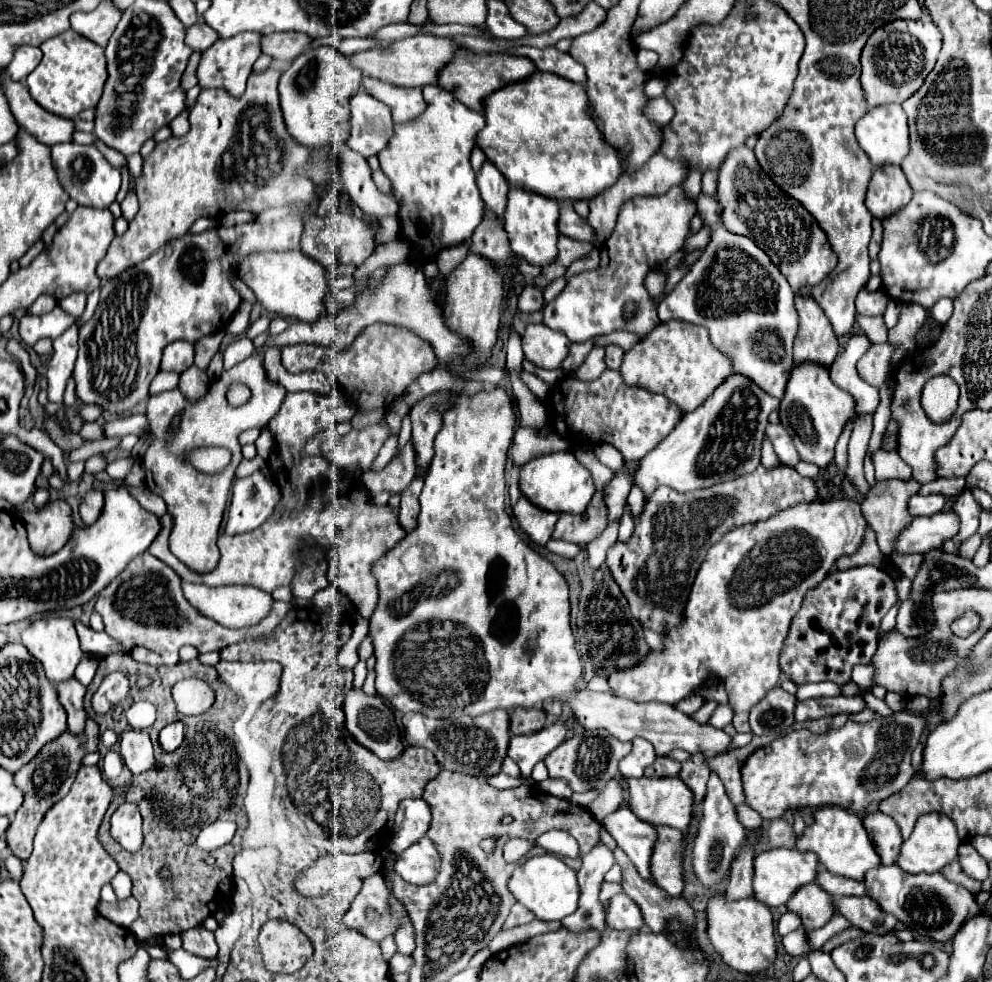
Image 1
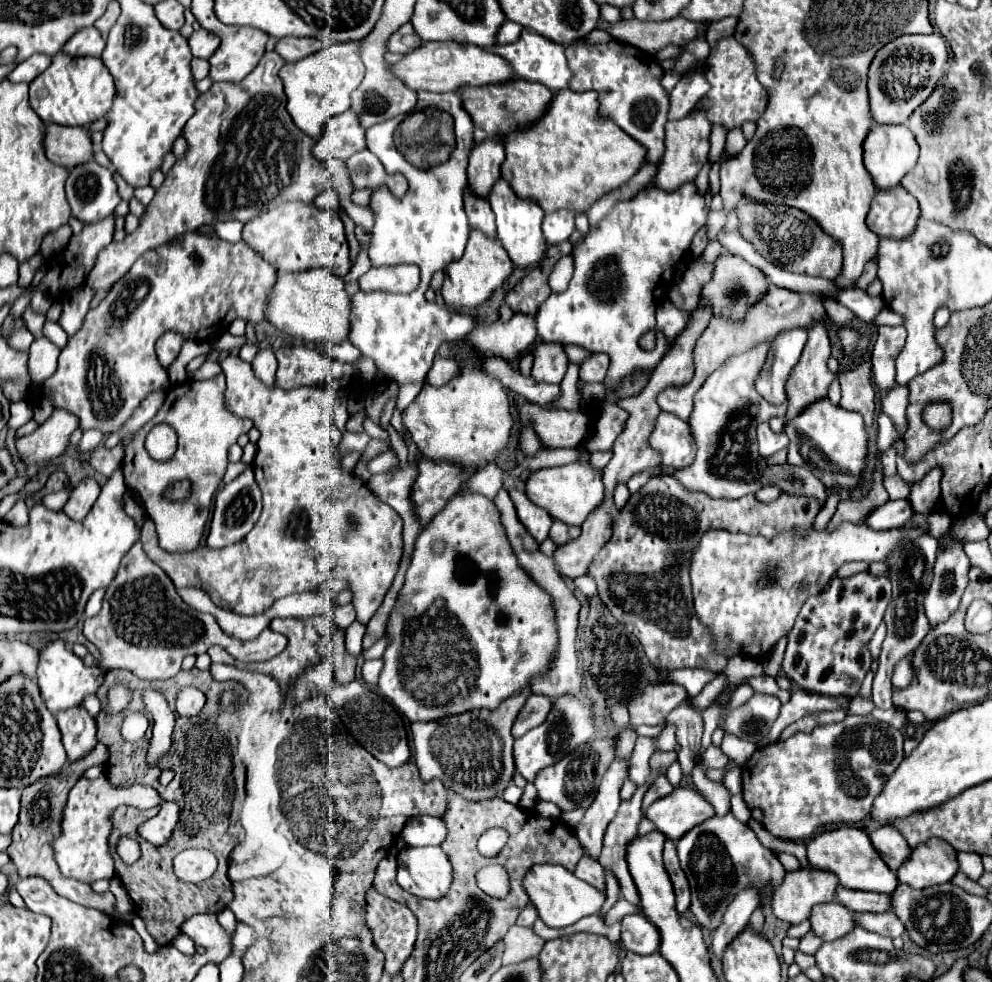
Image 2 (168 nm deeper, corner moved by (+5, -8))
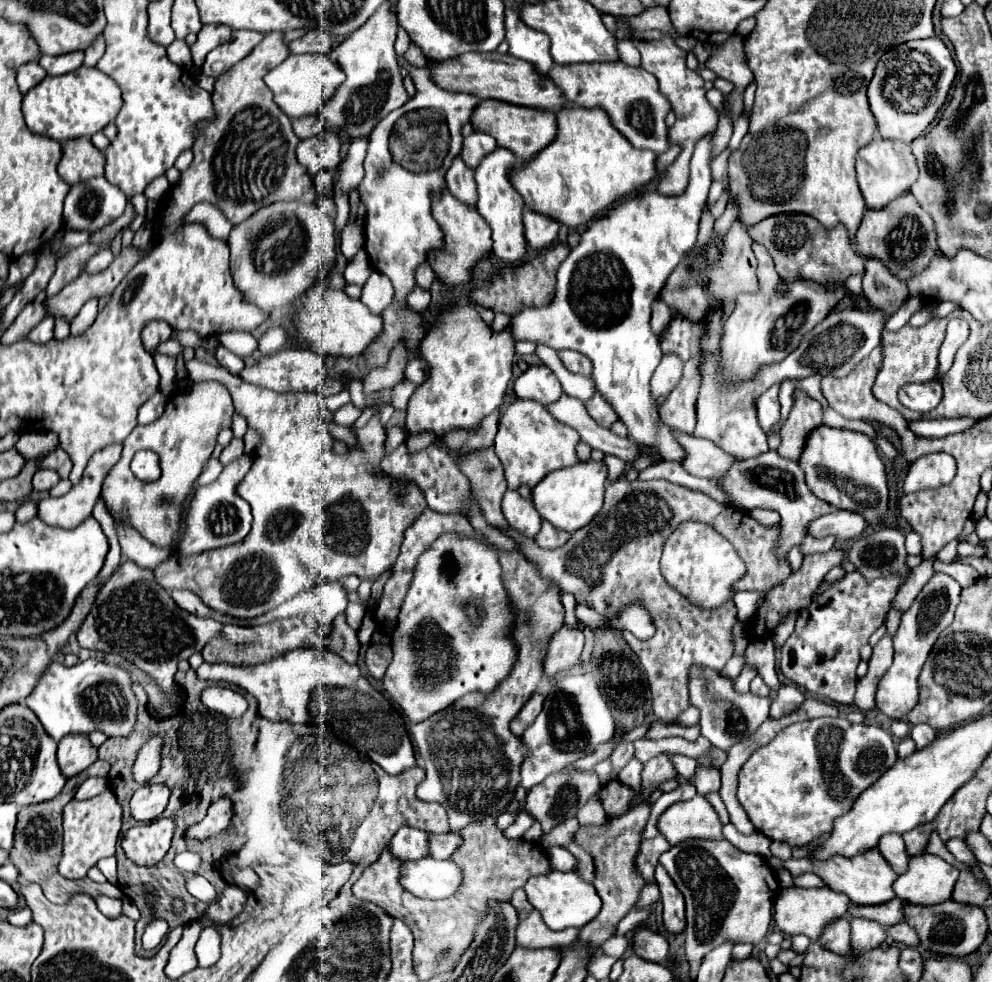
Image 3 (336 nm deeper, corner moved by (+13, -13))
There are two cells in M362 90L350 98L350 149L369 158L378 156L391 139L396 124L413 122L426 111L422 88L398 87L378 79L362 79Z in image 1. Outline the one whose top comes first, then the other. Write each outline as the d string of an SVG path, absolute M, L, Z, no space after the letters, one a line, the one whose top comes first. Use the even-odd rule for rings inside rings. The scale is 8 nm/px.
M370 78L362 79L362 88L372 97L389 106L395 124L413 122L426 111L422 88L398 87Z
M363 89L350 98L350 149L369 158L378 156L391 139L395 123L385 103Z

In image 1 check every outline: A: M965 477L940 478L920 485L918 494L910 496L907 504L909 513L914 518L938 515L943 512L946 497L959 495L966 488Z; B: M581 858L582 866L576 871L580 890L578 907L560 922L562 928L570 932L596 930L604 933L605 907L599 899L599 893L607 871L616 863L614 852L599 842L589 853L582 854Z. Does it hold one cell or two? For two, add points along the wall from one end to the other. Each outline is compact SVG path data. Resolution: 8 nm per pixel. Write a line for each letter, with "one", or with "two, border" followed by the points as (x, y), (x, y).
A: two, border (918, 494), (936, 493), (942, 494), (945, 497)
B: one

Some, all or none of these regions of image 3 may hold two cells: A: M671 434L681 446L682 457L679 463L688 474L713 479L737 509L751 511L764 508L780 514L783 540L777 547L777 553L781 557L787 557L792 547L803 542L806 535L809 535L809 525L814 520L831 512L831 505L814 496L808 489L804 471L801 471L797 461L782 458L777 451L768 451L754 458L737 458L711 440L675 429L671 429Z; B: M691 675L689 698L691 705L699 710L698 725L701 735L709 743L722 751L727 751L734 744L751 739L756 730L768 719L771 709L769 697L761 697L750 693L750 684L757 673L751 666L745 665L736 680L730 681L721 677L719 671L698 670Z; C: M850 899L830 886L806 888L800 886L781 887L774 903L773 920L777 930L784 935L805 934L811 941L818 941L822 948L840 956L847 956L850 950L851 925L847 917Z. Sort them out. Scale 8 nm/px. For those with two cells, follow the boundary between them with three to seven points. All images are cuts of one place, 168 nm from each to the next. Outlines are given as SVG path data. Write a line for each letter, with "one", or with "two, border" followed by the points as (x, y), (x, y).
A: two, border (735, 457), (730, 467), (722, 475), (713, 479)
B: two, border (733, 681), (732, 686), (736, 692), (741, 694), (749, 693)
C: two, border (846, 917), (840, 916), (832, 919), (821, 930), (818, 940)

